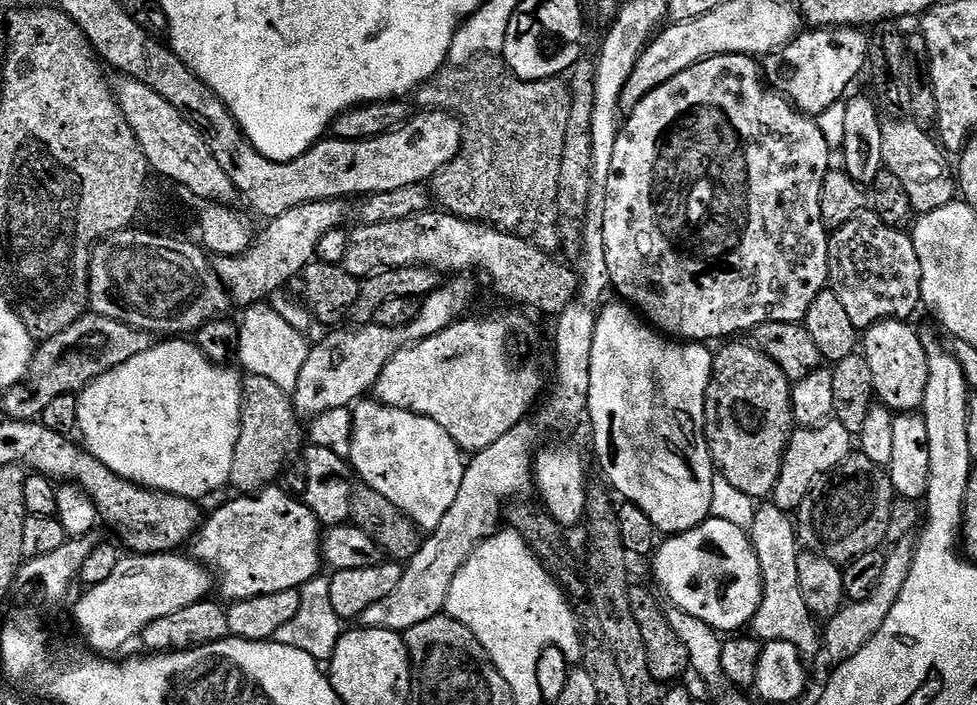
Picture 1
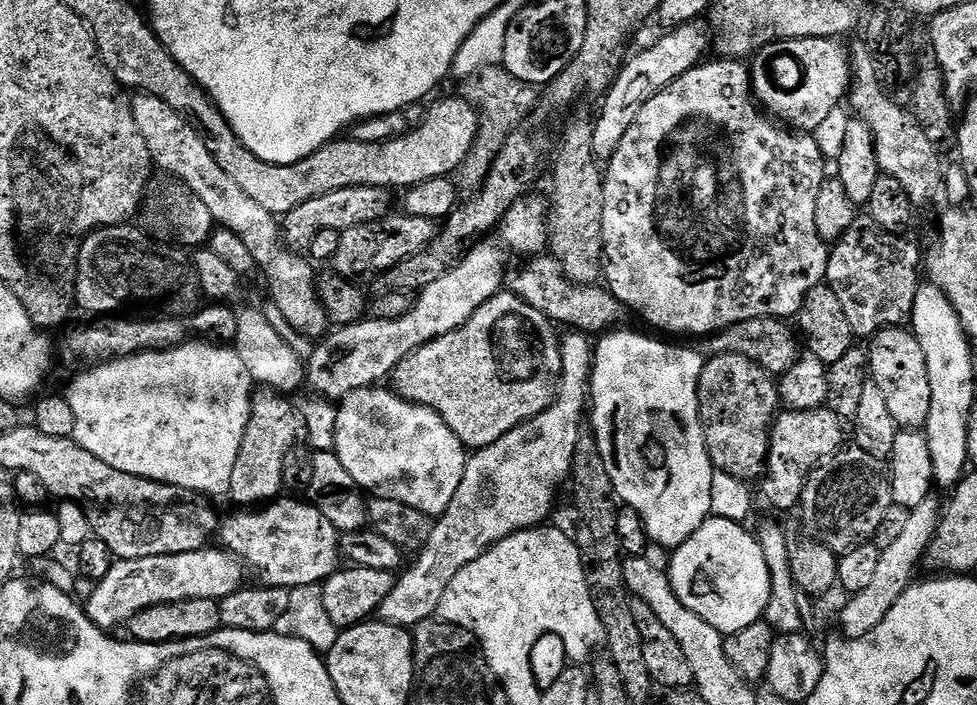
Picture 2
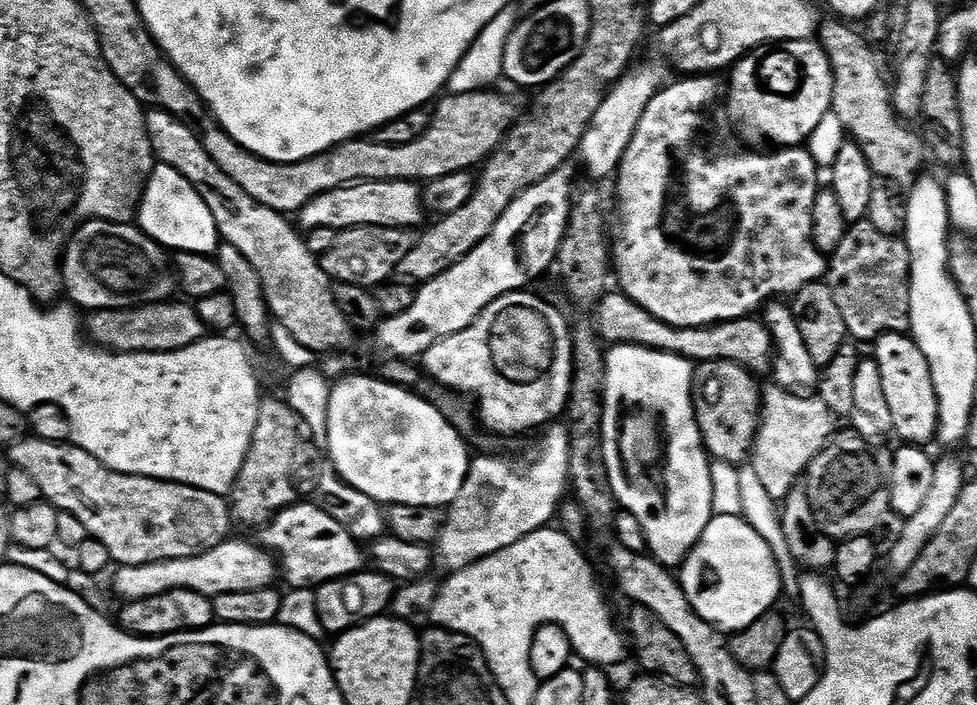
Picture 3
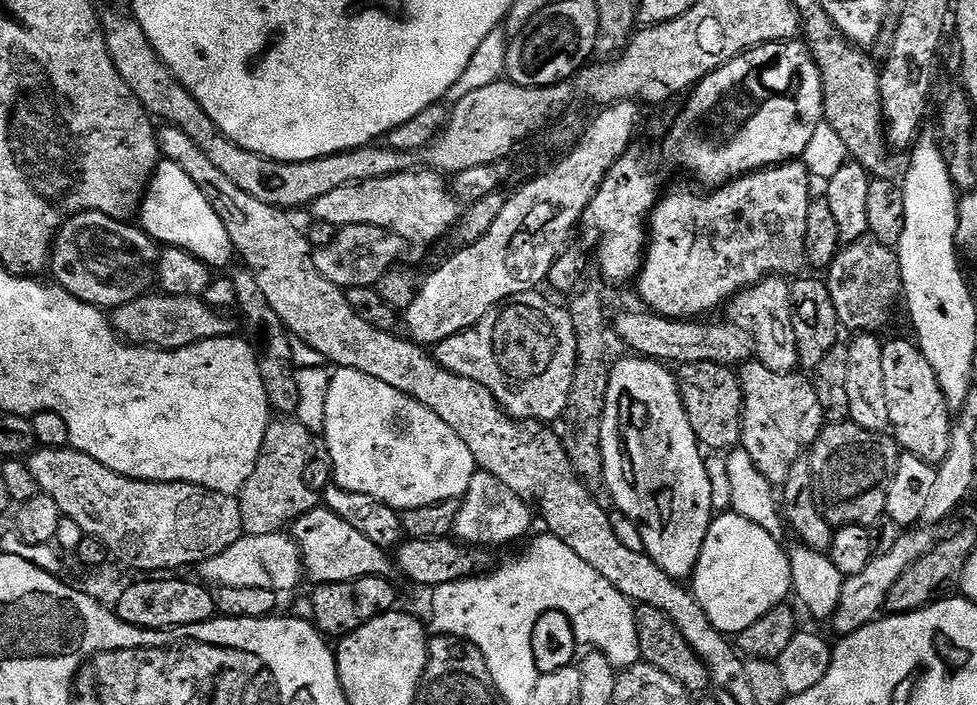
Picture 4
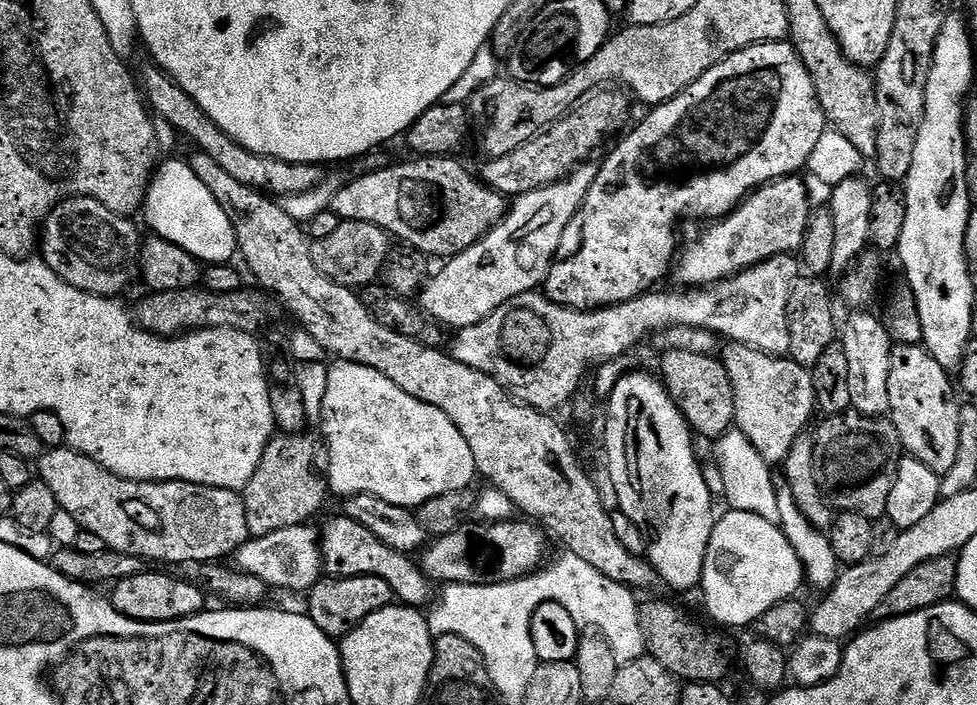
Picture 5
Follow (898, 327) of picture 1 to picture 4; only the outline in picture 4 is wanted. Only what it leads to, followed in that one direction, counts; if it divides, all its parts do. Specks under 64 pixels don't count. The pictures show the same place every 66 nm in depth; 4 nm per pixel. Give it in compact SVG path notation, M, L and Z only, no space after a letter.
M892 340L882 347L882 378L890 432L896 435L897 442L904 447L907 455L938 466L950 450L954 421L948 417L948 400L940 389L934 366L930 366L919 347L908 340Z

